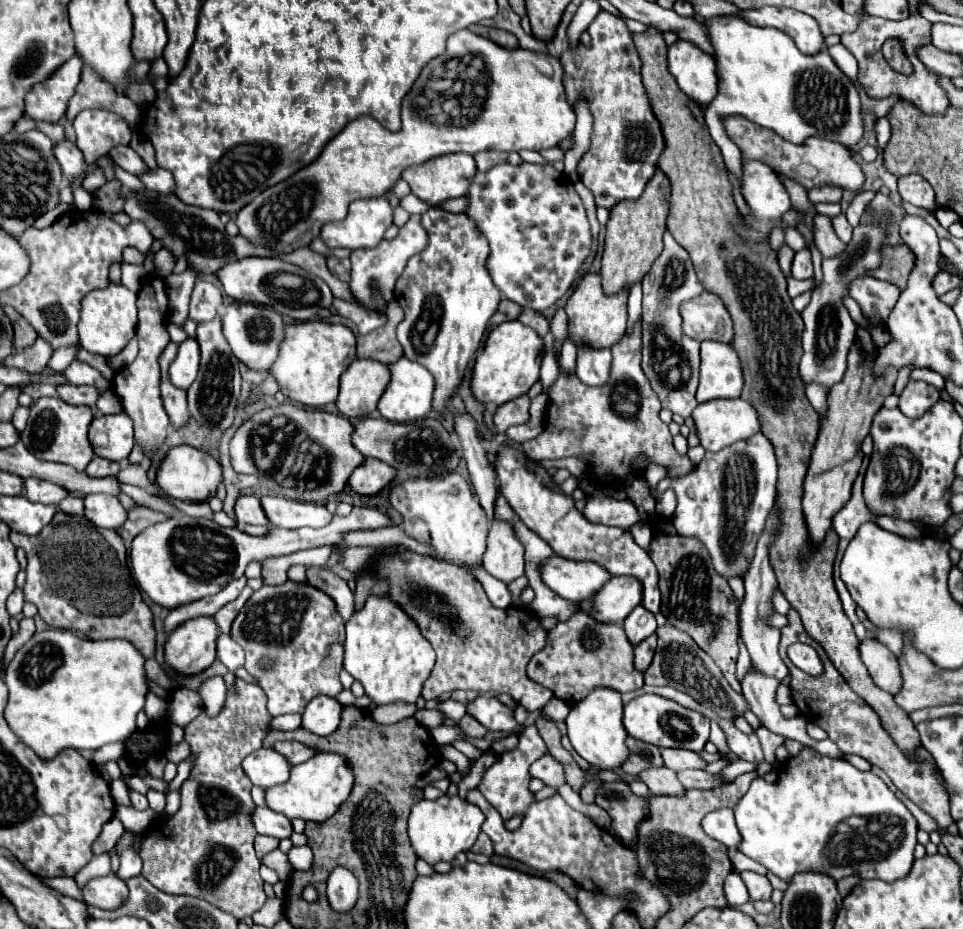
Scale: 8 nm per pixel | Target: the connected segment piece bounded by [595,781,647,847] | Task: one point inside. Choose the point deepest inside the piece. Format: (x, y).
(627, 810)

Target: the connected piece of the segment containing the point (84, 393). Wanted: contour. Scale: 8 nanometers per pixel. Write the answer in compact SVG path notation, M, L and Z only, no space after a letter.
M59 385L57 387L57 393L63 401L71 403L71 405L89 405L89 407L95 407L95 401L99 397L99 391L95 387L79 387L79 385Z

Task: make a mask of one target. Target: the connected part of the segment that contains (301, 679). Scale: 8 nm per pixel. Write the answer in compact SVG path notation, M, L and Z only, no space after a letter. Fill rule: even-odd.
M287 581L255 591L233 621L231 637L243 647L245 669L265 691L267 709L273 717L303 713L313 697L333 697L343 689L339 683L345 641L343 619L339 619L331 599L307 583ZM259 655L271 655L271 659L275 659L275 671L259 671L259 667L255 667Z

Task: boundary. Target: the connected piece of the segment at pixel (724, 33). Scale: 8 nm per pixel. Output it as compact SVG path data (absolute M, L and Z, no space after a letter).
M713 17L705 21L705 25L709 27L711 43L717 53L717 75L719 75L719 95L705 109L705 123L711 139L721 149L726 168L733 171L739 181L741 181L741 175L739 175L741 151L728 138L725 127L721 123L721 119L729 115L743 115L751 123L771 129L795 145L805 143L805 139L809 137L835 141L847 149L859 143L859 139L863 137L863 117L861 117L861 99L859 99L857 85L847 75L843 75L843 71L835 65L835 61L827 53L827 49L819 51L817 55L803 55L801 51L797 51L795 43L783 31L773 27L755 27L737 17Z

